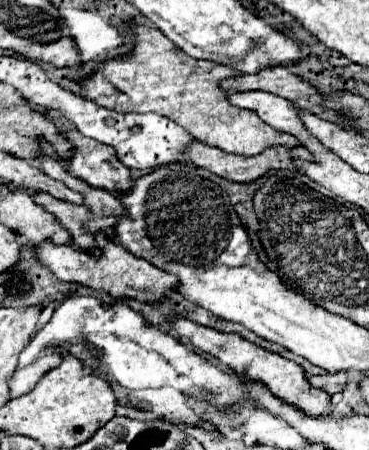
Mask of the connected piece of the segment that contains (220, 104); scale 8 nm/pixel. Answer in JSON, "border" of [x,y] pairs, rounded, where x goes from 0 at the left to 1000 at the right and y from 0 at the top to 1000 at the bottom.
{"border":[[[396,56],[374,60],[374,82],[369,82],[369,104],[358,113],[358,122],[341,122],[331,131],[304,131],[287,140],[266,140],[260,162],[233,176],[222,184],[222,202],[228,216],[314,242],[320,251],[428,251],[439,260],[455,260],[466,269],[477,269],[482,278],[493,278],[499,287],[509,287],[531,313],[547,313],[558,322],[591,327],[612,340],[640,340],[640,344],[661,344],[661,349],[683,349],[694,340],[710,340],[726,327],[775,327],[775,331],[797,331],[813,322],[813,313],[780,296],[748,291],[732,278],[721,278],[694,251],[672,247],[672,242],[650,242],[634,238],[618,224],[618,202],[596,198],[596,180],[640,171],[645,158],[634,158],[629,149],[612,149],[602,140],[580,140],[580,136],[537,136],[509,127],[493,109],[482,109],[466,91],[455,91],[455,82],[444,82],[444,73],[407,64]]]}

